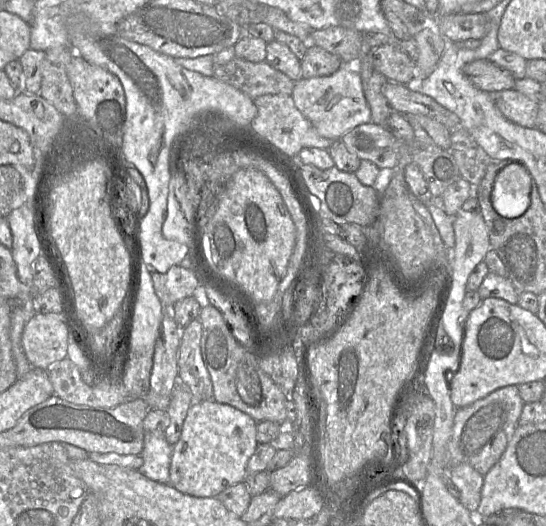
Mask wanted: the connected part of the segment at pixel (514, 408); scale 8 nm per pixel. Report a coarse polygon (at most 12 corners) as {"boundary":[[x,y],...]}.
{"boundary":[[506,386],[457,409],[450,467],[485,476],[504,454],[524,404]]}

